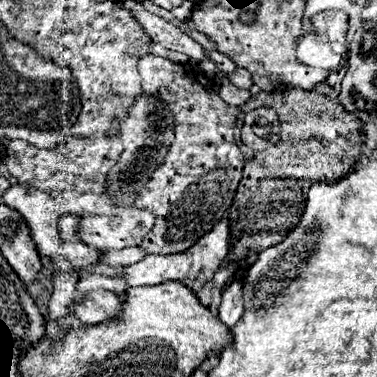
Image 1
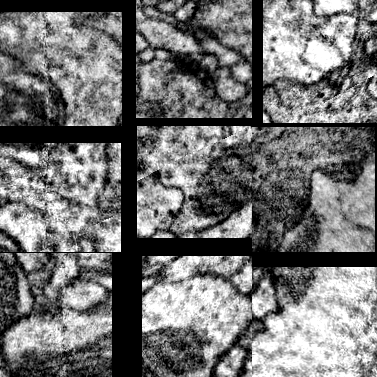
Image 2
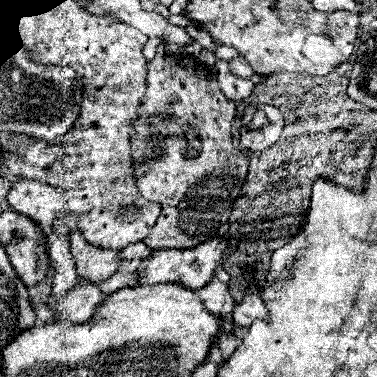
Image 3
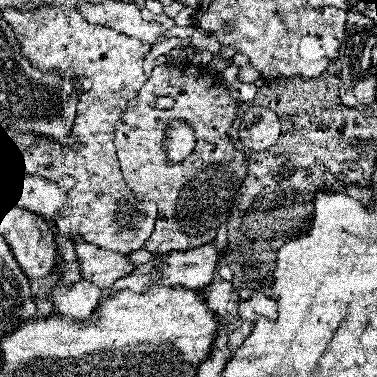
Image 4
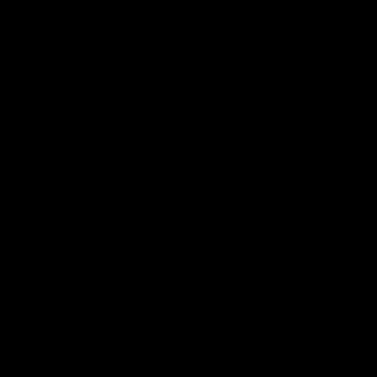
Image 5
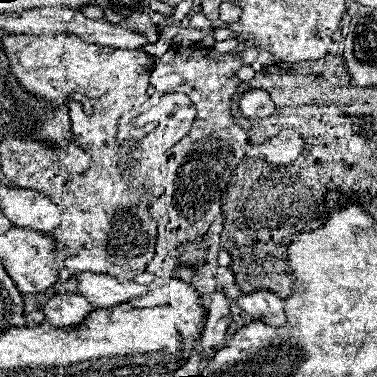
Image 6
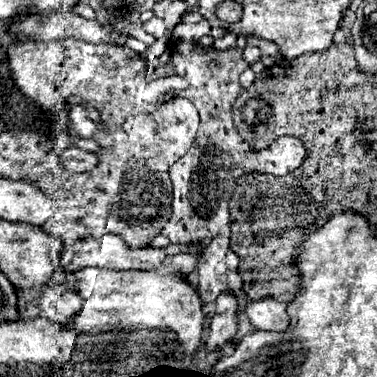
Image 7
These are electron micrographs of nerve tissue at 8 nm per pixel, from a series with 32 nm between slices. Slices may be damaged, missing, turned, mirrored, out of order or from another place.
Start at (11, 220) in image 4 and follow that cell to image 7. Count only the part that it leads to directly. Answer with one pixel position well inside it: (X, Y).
(26, 255)

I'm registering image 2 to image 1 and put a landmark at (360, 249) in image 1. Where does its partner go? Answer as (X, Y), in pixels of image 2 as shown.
(362, 229)

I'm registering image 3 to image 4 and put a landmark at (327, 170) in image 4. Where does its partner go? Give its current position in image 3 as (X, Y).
(329, 163)

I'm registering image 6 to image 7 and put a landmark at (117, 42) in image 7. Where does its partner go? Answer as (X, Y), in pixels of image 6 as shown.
(126, 44)

